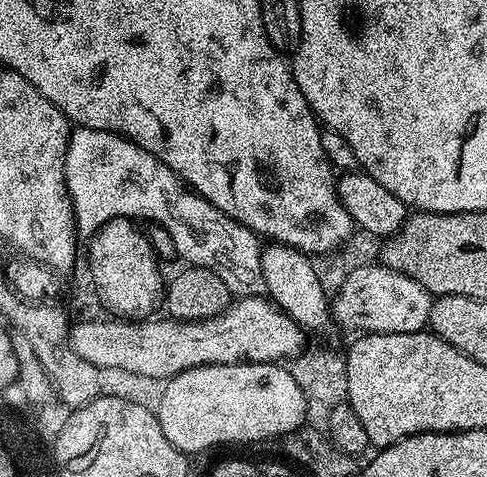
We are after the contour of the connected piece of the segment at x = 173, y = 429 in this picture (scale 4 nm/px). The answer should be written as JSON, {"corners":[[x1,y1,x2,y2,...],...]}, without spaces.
{"corners":[[235,362,229,366,215,366,213,364,203,364,194,366,191,370,180,372,177,376,169,379,165,383,166,386,162,390,162,395,158,398,158,406,156,405,156,413,160,428,164,428,164,436,168,436,168,440,178,450,187,456,198,454,201,450,210,450,213,446,226,446,229,442,262,442,265,438,277,439,284,434,291,434,293,430,305,423,305,398,304,393,300,390,296,380,290,375,289,369,285,365,275,364,272,362]]}

